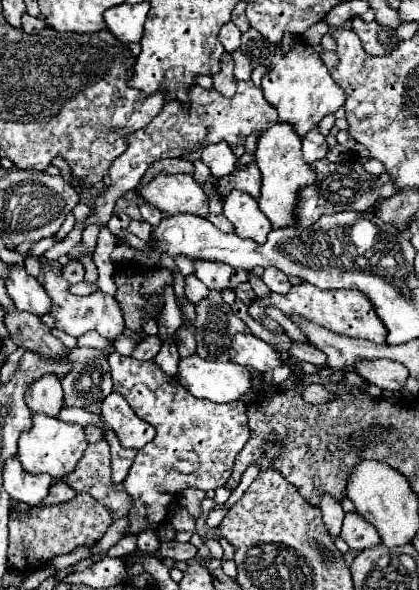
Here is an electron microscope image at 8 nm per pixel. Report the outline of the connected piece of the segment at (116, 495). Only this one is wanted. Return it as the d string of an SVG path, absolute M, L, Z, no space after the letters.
M99 441L85 449L85 455L77 463L77 469L65 477L65 483L79 487L79 491L93 495L99 503L113 511L113 519L129 513L129 495L121 485L111 483L109 473L109 443Z

